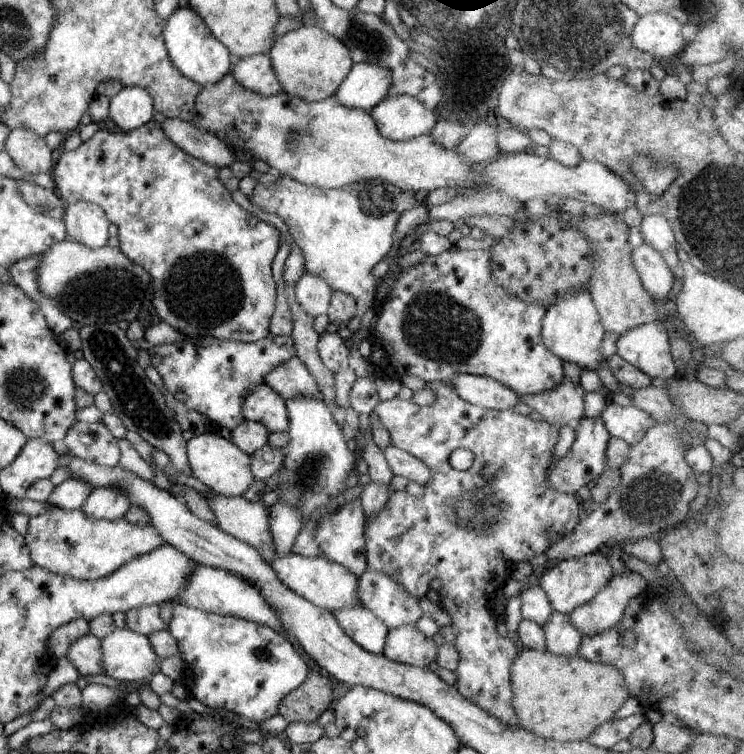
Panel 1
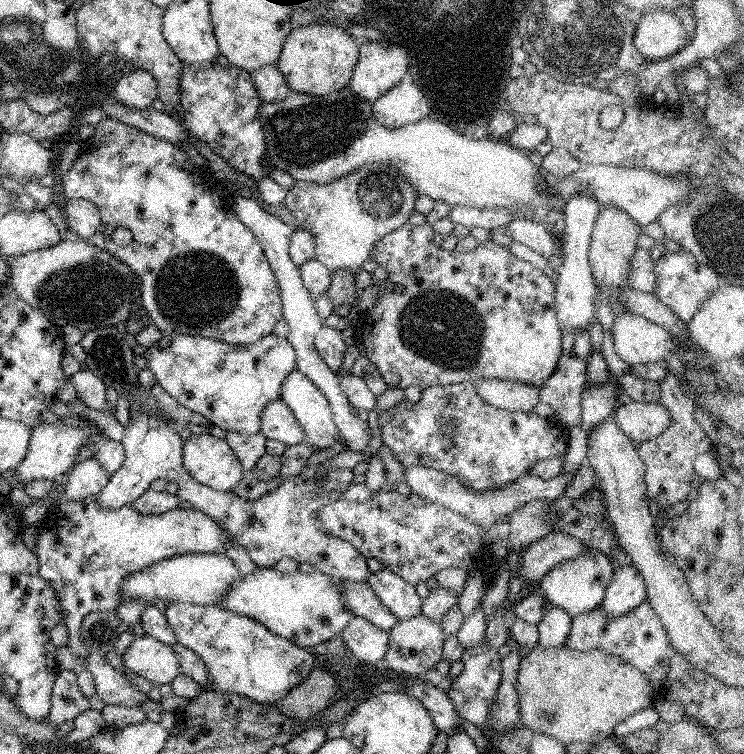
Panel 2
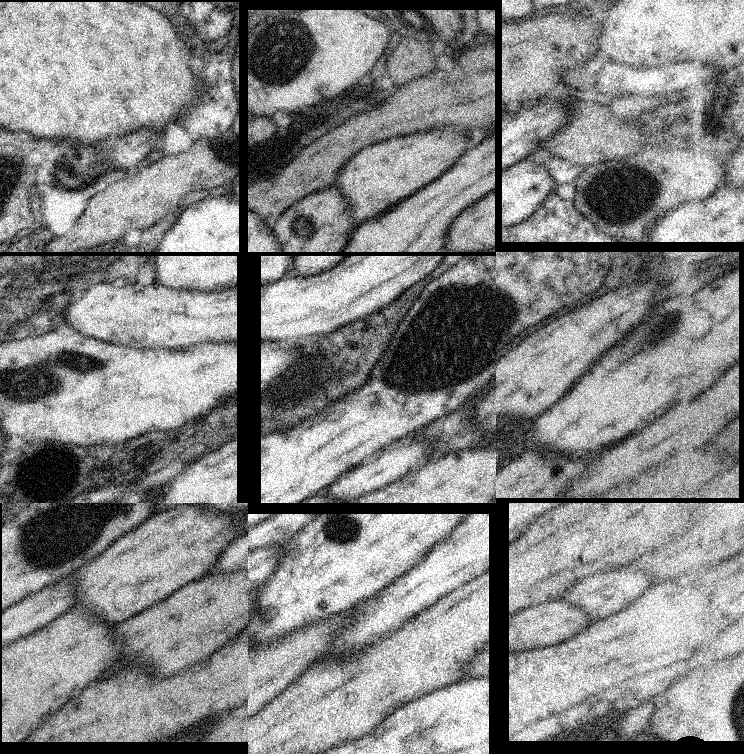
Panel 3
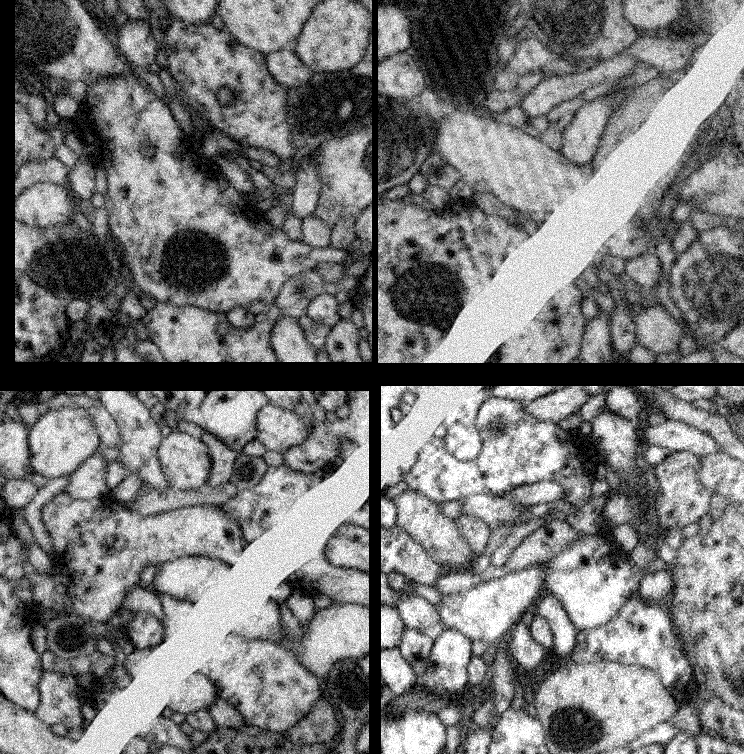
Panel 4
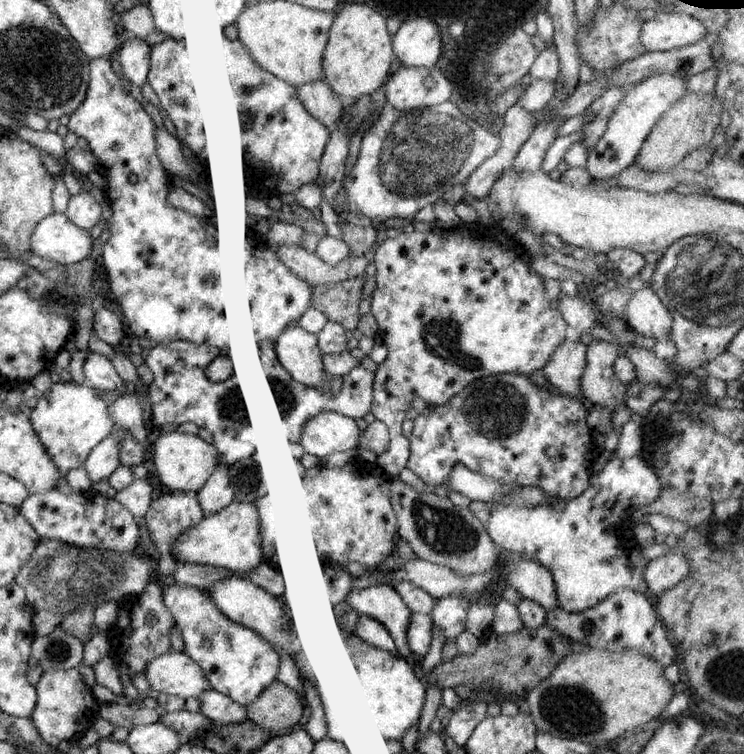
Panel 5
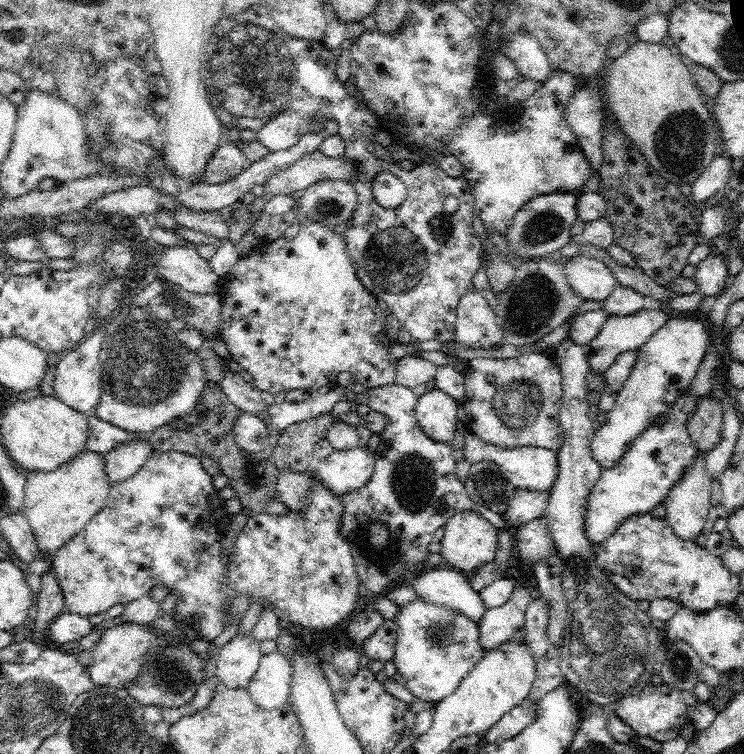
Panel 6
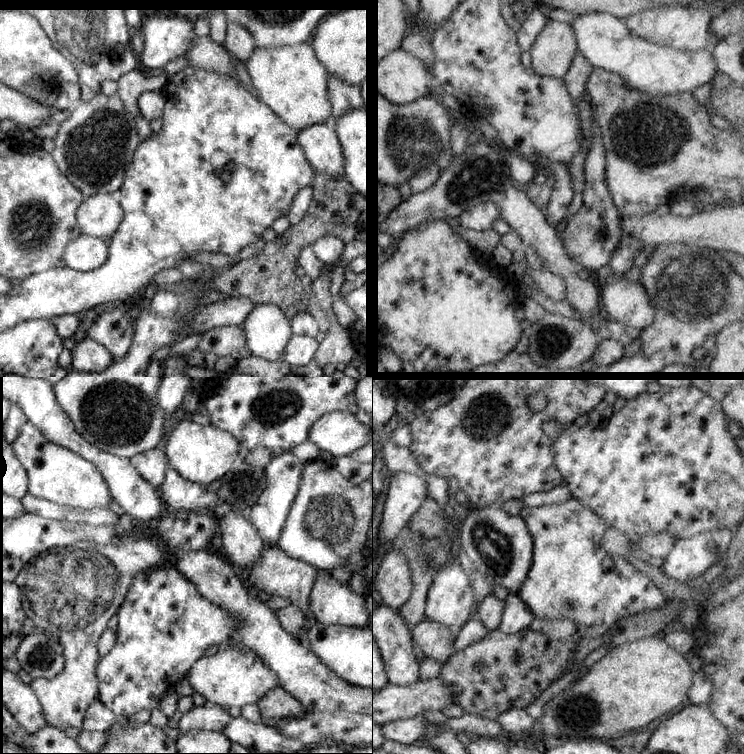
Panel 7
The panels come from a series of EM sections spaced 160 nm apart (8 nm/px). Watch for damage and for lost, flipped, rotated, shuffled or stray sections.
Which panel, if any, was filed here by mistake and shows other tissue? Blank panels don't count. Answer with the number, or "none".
3

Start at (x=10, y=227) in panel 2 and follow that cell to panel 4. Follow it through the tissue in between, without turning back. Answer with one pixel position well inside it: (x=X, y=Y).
(x=44, y=205)

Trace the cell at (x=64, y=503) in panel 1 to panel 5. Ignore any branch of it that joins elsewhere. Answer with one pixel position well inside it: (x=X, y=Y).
(x=104, y=460)

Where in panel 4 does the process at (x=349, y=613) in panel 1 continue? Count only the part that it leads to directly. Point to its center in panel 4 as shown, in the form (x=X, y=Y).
(x=397, y=673)

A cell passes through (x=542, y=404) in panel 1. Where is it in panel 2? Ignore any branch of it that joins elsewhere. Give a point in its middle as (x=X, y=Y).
(x=563, y=391)

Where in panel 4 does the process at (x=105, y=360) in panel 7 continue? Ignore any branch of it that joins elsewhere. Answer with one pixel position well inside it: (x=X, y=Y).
(x=140, y=440)

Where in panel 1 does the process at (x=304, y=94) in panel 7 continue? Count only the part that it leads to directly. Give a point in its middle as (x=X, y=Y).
(x=242, y=14)

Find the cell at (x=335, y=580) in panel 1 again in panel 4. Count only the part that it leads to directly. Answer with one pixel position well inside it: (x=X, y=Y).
(x=417, y=648)

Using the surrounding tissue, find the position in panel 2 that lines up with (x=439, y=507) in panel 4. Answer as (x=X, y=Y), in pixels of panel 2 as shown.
(x=423, y=492)

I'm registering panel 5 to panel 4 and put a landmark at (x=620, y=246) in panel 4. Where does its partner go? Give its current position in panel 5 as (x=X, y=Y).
(x=609, y=239)

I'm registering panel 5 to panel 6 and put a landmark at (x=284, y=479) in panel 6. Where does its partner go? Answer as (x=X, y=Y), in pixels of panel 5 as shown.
(x=291, y=276)

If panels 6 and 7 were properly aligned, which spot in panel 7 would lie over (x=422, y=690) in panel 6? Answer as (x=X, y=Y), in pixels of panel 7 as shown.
(x=58, y=390)

